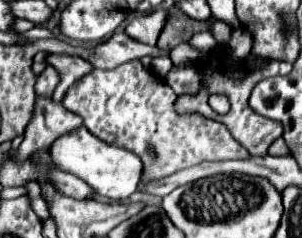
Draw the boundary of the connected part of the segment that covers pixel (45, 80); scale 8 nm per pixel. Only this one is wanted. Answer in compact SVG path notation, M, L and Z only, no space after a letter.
M47 66L41 74L39 74L39 78L37 78L37 96L51 96L51 92L55 90L55 84L59 82L59 76L57 76L57 72L55 72L55 68L51 68L51 66Z

